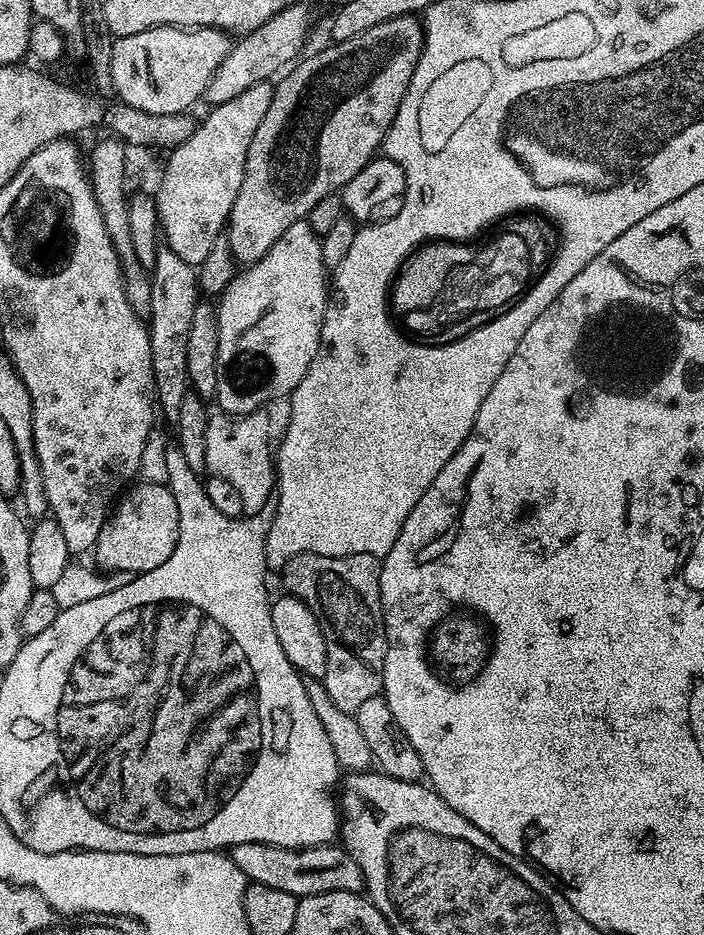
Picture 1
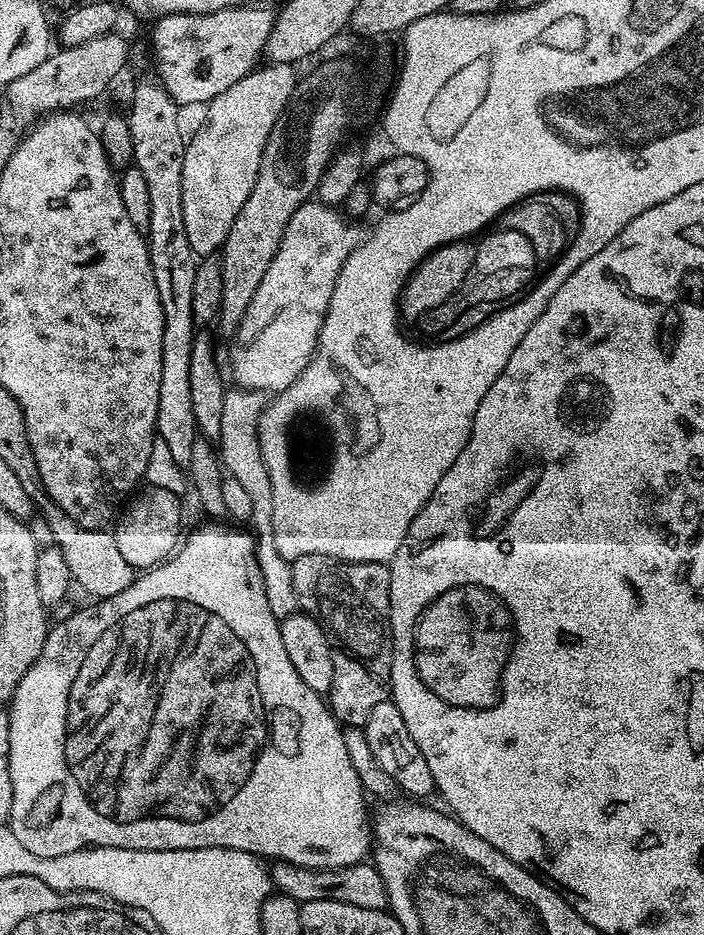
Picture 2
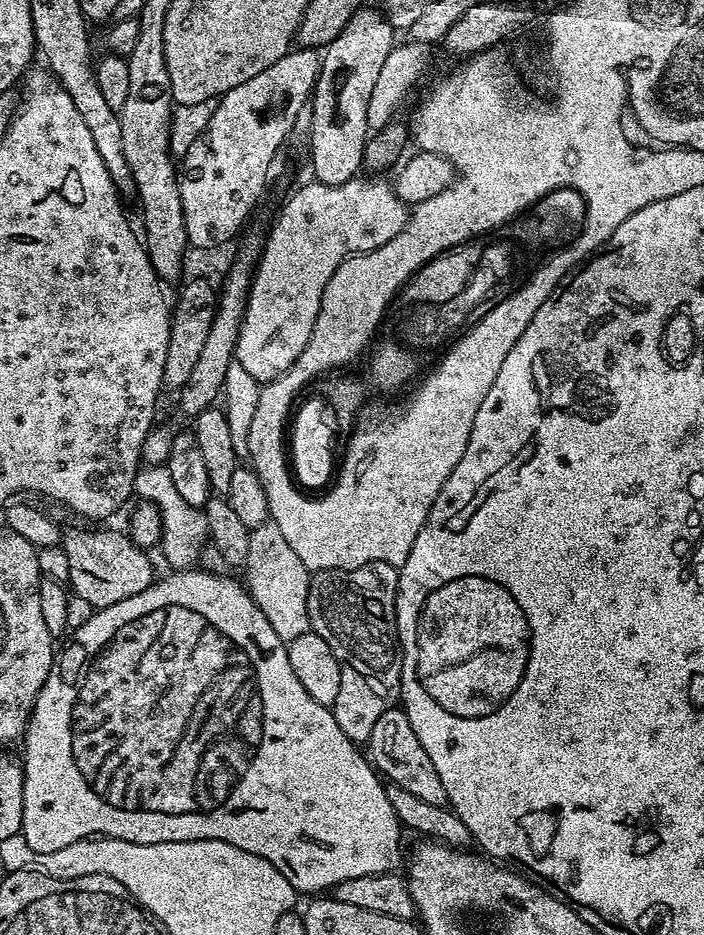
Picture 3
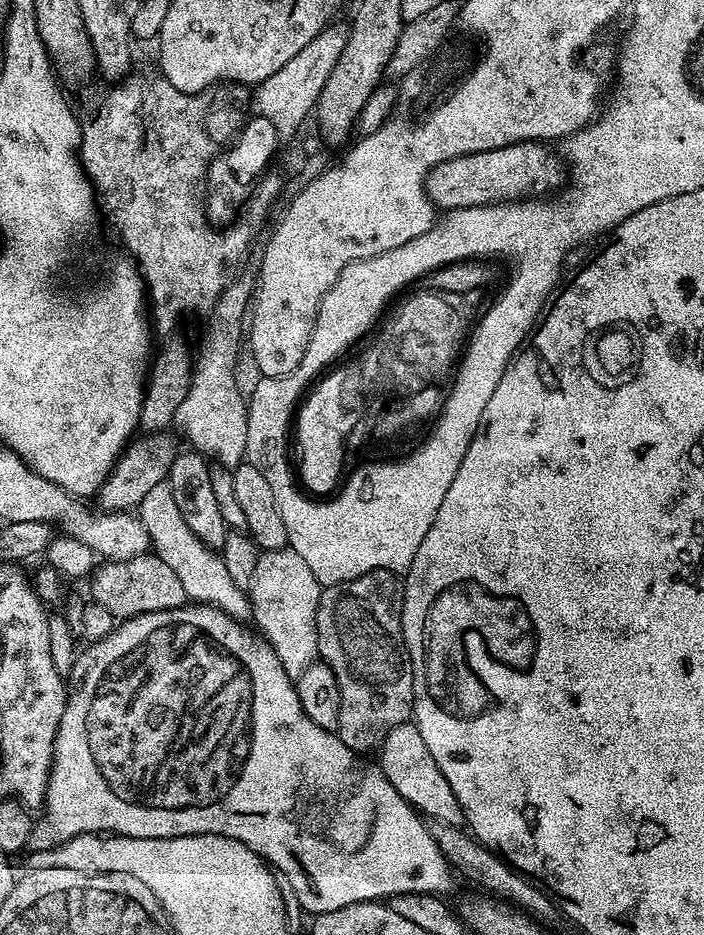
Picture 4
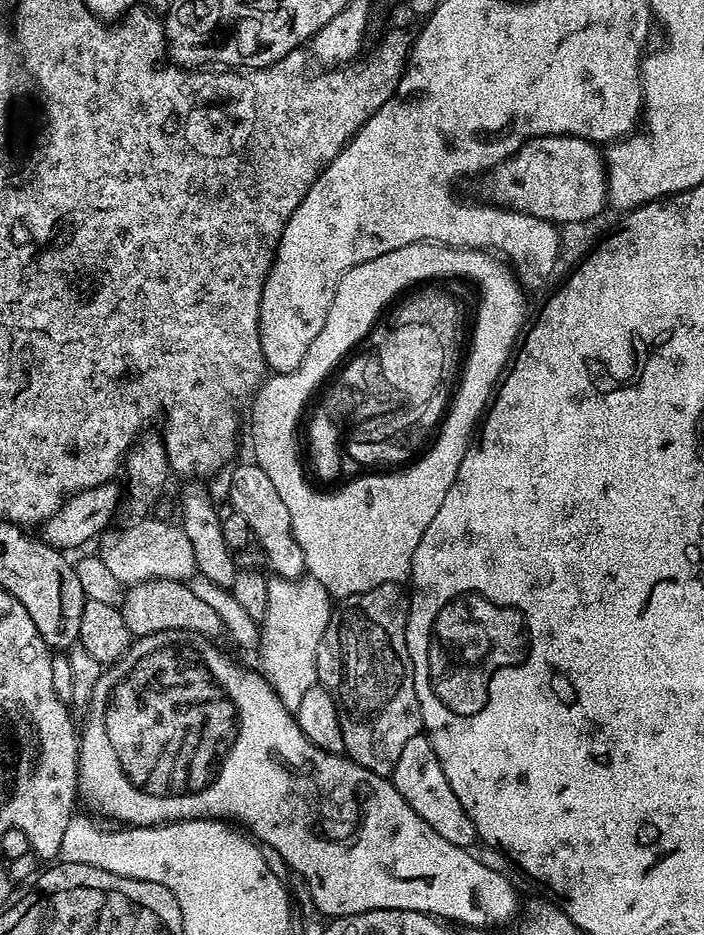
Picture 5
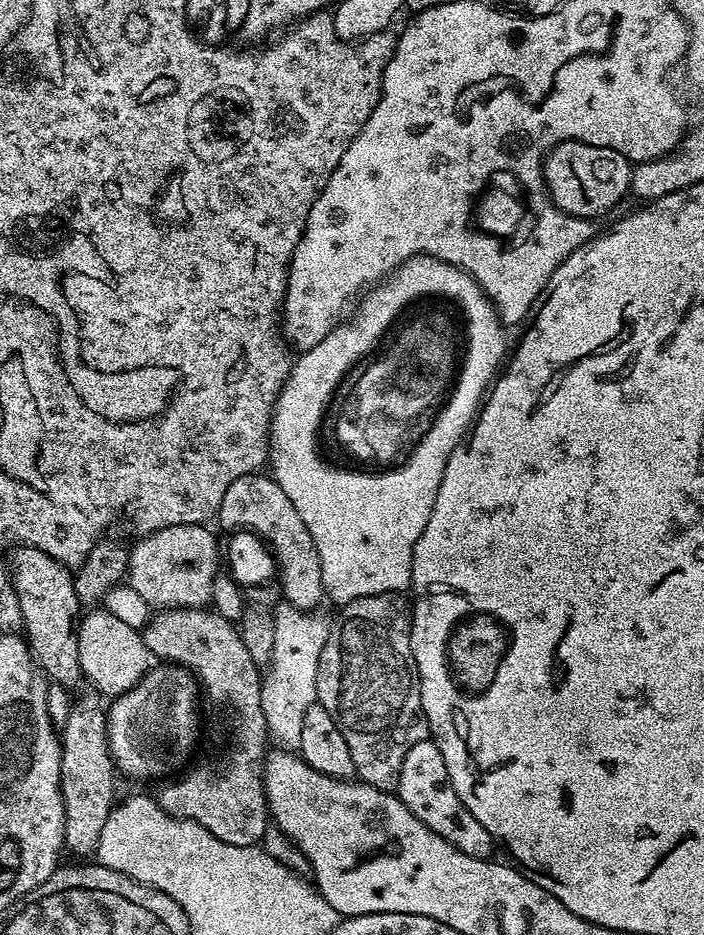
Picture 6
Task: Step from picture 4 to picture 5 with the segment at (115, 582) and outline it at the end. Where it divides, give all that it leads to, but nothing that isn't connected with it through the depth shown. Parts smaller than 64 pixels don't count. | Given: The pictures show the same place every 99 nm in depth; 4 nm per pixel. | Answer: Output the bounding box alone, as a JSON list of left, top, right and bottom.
[119,580,224,638]

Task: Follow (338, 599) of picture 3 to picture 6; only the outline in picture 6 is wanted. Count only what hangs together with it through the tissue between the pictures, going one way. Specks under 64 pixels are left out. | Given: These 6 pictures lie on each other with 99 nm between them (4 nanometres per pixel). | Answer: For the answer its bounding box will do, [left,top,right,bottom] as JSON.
[316,592,430,792]

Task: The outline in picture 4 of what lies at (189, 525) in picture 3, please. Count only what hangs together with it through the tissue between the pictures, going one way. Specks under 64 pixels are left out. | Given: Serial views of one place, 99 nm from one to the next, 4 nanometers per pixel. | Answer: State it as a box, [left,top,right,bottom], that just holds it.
[136,481,252,622]

